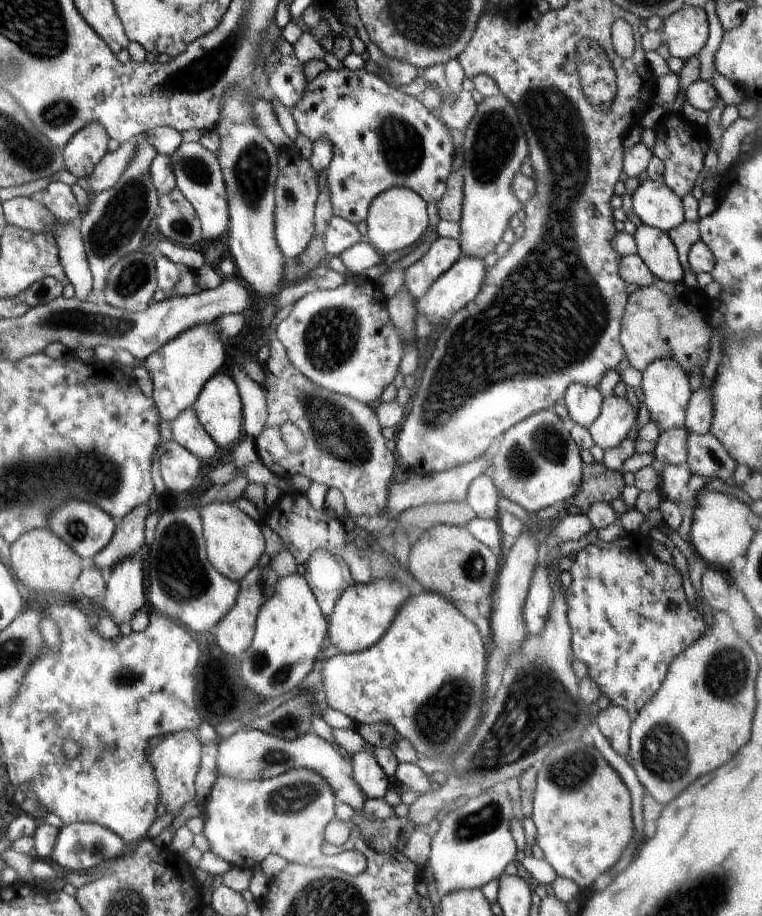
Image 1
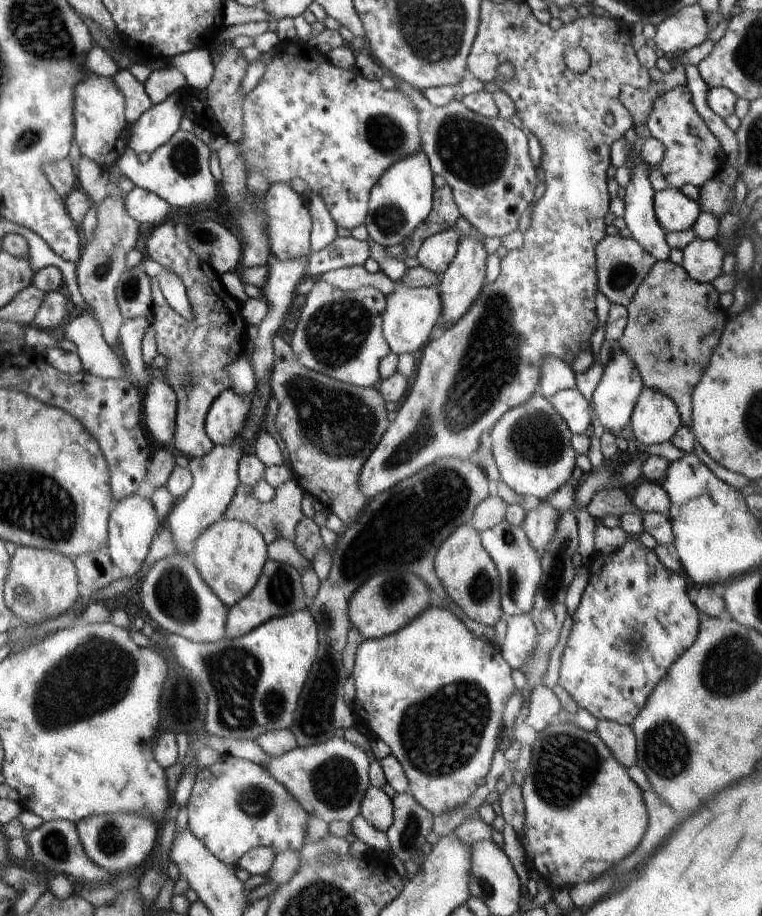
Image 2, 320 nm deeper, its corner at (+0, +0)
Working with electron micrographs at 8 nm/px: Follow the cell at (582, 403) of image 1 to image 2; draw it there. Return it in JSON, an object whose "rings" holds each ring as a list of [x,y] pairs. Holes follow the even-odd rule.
{"rings":[[[577,387],[555,392],[547,399],[566,421],[573,434],[585,434],[586,429],[591,424],[591,408],[589,402],[578,391]]]}

